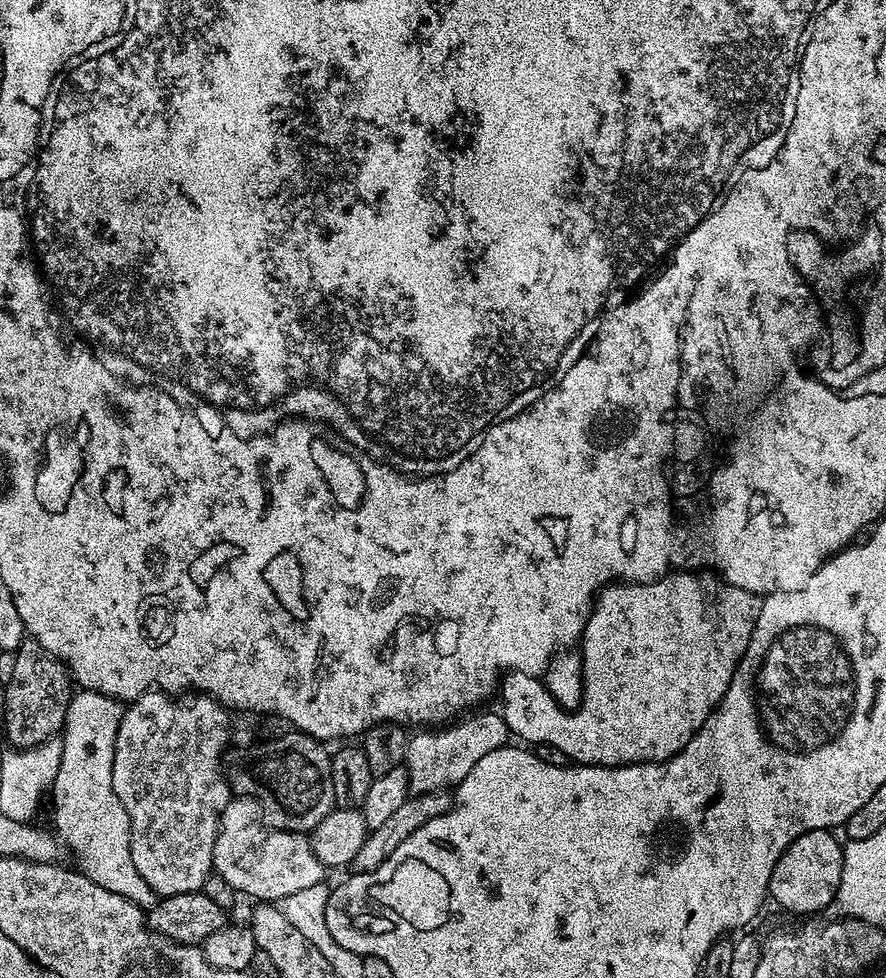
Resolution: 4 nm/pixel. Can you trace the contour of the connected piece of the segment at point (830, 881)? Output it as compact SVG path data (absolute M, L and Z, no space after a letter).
M810 830L804 832L782 854L774 874L770 874L768 887L771 899L777 900L788 912L797 912L800 918L808 918L811 912L820 912L836 899L838 882L842 878L842 858L844 849L841 841L836 841L831 831Z

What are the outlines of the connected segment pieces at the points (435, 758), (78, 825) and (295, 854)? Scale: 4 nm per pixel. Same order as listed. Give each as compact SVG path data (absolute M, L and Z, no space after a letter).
M499 711L465 715L447 726L435 730L420 730L408 741L403 767L408 770L408 786L413 793L443 792L455 789L457 784L474 770L475 764L490 750L498 750L509 743L510 733Z
M80 690L73 695L64 719L62 762L58 766L58 774L50 789L50 804L52 800L52 820L56 823L55 835L69 853L72 851L76 855L74 864L81 874L90 878L90 882L98 882L102 890L110 890L110 894L122 894L122 898L147 910L156 905L158 897L156 891L146 886L146 878L142 878L142 874L138 874L138 869L134 866L134 858L130 854L130 818L118 794L112 792L114 742L118 726L124 717L124 709L125 705L121 701L101 692Z
M236 796L226 806L220 819L218 838L214 842L214 872L221 875L233 887L237 894L244 892L253 896L256 902L282 902L290 894L298 894L298 890L310 890L310 886L325 883L326 869L324 863L314 854L312 841L303 832L283 832L280 828L270 828L261 819L255 800L244 796Z

